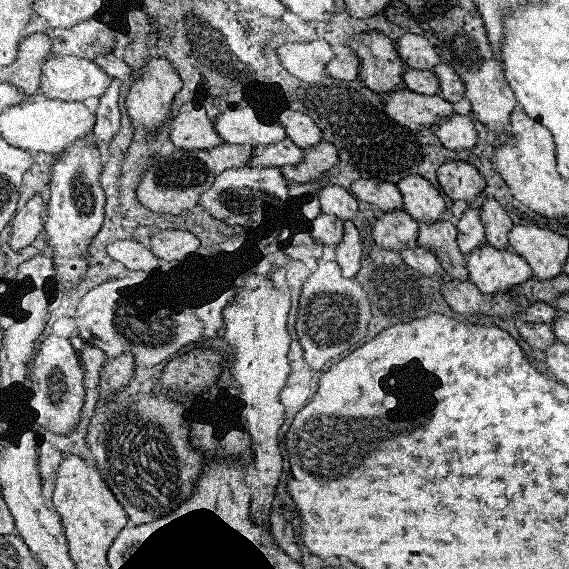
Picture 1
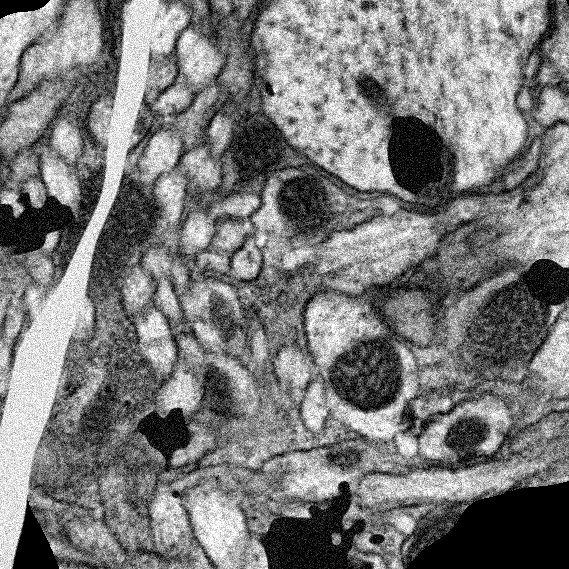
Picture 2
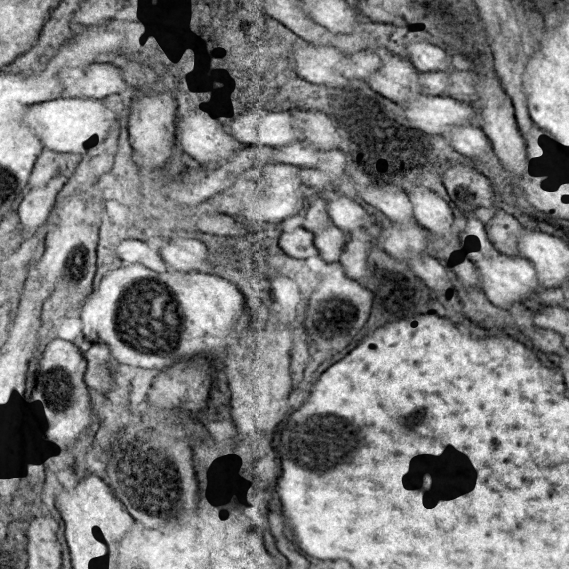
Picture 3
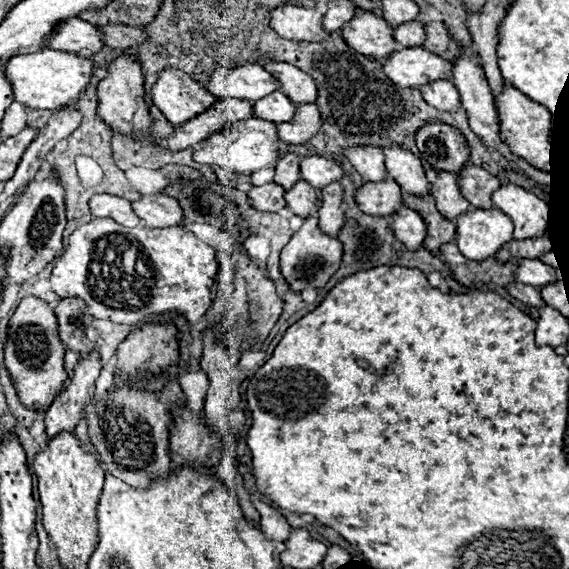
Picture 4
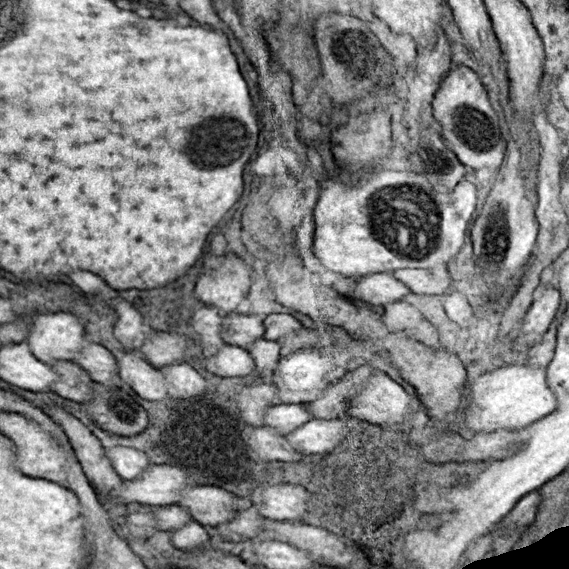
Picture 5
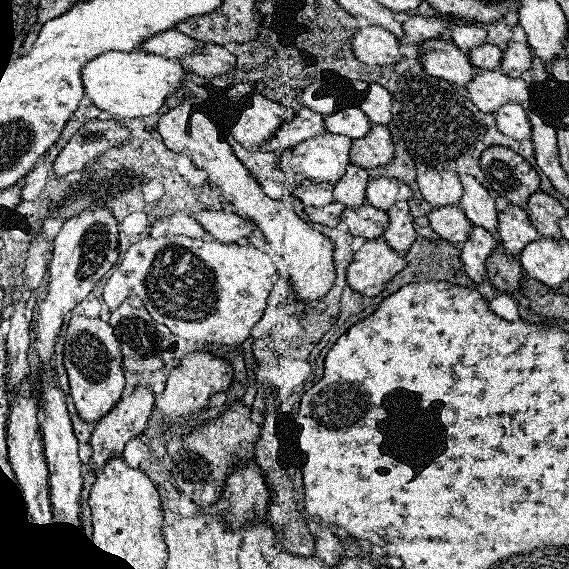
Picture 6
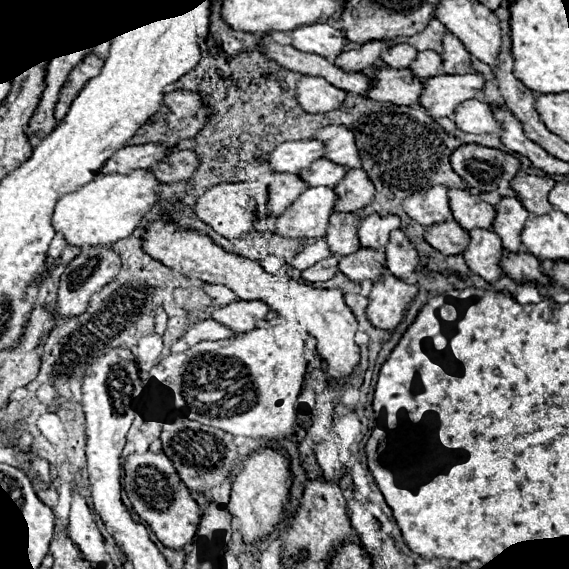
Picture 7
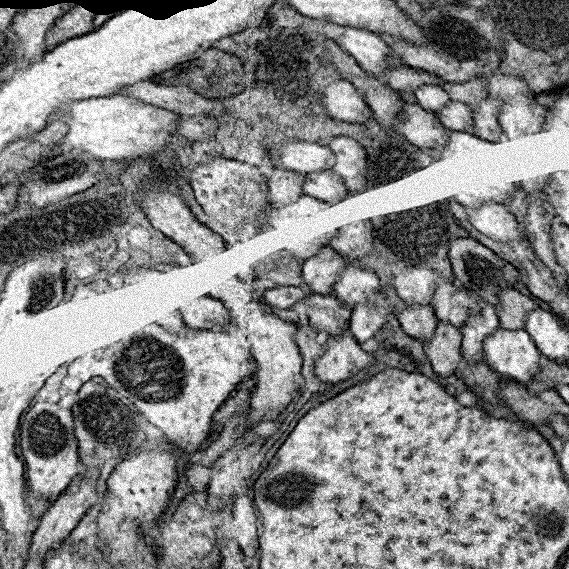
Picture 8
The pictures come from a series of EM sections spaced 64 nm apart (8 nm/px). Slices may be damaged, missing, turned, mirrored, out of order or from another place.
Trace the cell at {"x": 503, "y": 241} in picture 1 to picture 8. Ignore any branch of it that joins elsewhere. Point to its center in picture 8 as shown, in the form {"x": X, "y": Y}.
{"x": 516, "y": 306}

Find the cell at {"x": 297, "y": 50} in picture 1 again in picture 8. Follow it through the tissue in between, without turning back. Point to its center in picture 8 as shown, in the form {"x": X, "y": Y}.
{"x": 343, "y": 102}

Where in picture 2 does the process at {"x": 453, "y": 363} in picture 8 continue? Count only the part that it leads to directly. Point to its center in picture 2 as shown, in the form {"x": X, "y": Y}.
{"x": 220, "y": 129}

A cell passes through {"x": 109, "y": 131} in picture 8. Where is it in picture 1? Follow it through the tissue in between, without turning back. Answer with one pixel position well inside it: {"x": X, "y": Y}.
{"x": 51, "y": 126}

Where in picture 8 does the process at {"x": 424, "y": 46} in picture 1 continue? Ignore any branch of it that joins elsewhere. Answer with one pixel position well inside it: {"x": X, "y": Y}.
{"x": 431, "y": 100}

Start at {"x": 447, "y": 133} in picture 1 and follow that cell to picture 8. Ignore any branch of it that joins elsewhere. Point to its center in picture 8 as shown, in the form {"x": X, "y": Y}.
{"x": 498, "y": 223}

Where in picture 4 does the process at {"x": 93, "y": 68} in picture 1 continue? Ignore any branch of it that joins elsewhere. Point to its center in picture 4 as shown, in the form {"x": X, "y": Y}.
{"x": 75, "y": 35}

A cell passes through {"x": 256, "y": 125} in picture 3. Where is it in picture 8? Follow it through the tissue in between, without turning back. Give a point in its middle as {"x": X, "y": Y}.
{"x": 299, "y": 158}

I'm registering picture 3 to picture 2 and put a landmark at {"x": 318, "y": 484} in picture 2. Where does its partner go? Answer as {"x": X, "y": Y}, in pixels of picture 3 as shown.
{"x": 63, "y": 230}

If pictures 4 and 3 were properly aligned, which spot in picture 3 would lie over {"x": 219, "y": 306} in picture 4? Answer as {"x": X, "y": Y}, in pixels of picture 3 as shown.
{"x": 249, "y": 353}

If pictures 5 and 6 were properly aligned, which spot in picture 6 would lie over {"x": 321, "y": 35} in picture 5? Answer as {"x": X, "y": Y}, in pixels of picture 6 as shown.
{"x": 212, "y": 484}

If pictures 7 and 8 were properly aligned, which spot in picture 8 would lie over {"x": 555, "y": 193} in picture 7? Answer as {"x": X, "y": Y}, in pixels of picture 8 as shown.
{"x": 531, "y": 315}

